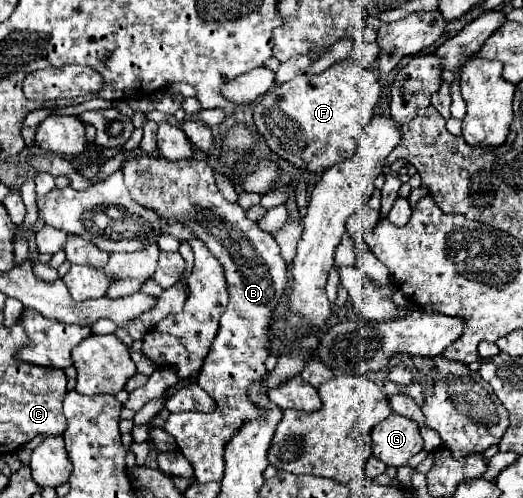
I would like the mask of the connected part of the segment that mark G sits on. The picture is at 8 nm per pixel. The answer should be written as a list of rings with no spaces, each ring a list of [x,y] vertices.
[[[390,413],[372,429],[372,455],[388,467],[402,467],[422,451],[420,427],[412,419]]]

